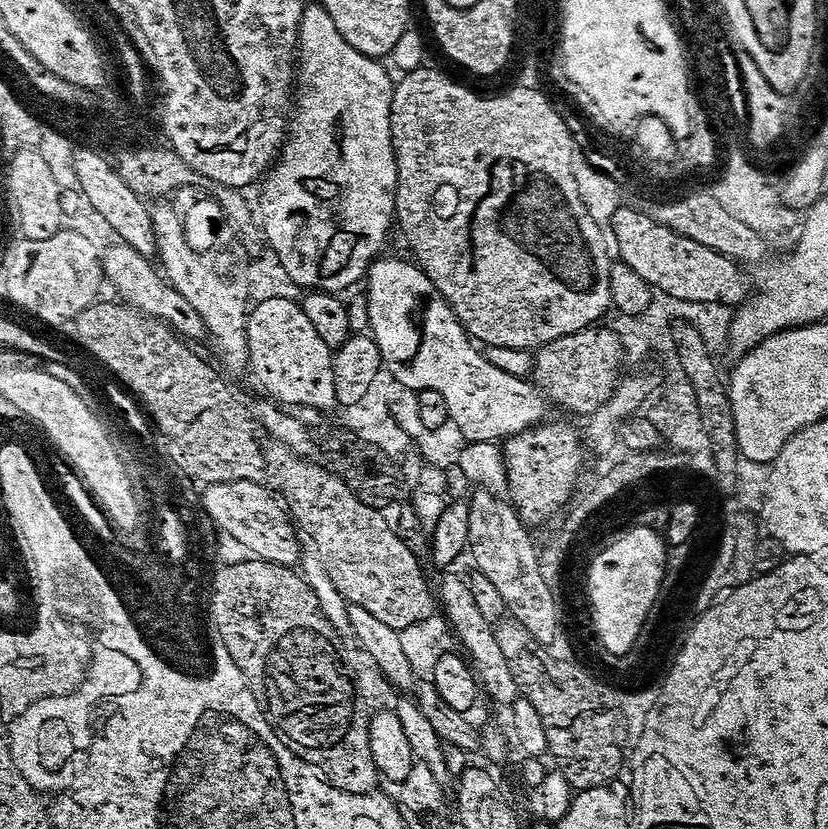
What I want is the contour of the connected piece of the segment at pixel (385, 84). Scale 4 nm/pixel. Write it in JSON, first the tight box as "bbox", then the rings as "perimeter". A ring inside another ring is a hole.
{"bbox":[282,6,399,216],"perimeter":[[[321,6],[305,7],[300,23],[294,115],[290,120],[290,135],[282,150],[296,160],[300,176],[324,176],[324,172],[336,172],[336,180],[344,180],[344,188],[348,188],[348,204],[368,204],[368,216],[388,212],[388,200],[396,200],[395,190],[399,186],[391,128],[394,81],[380,64],[383,63],[379,59],[365,56],[361,49],[346,42],[326,9]]]}

